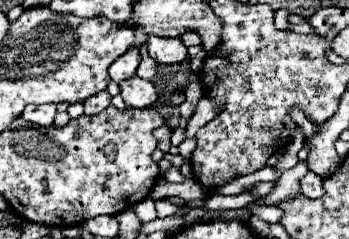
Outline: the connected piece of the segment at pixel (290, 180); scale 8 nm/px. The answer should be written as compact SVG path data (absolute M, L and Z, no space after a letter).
M297 163L293 169L285 171L283 177L277 181L277 187L259 201L259 205L277 205L281 201L285 201L287 197L295 197L299 195L299 177L303 177L307 173L307 163Z

